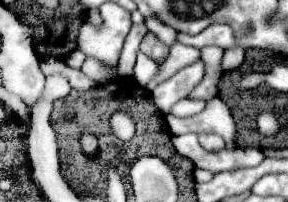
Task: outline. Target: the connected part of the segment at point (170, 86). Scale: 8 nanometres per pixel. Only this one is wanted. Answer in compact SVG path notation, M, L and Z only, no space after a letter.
M197 61L197 63L193 63L193 65L189 65L189 67L183 67L181 71L177 71L169 81L161 83L161 85L151 93L151 95L153 95L153 101L155 101L155 107L157 107L163 115L167 115L169 109L171 109L177 101L185 99L185 97L191 93L191 89L203 79L203 73L205 73L203 61Z

